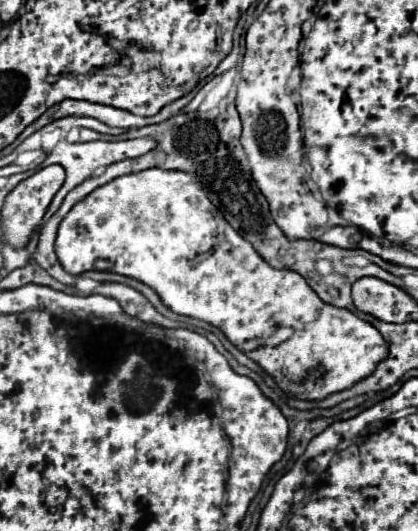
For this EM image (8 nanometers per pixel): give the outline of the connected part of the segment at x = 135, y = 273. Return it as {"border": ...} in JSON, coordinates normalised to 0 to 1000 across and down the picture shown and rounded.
{"border":[[[366,315],[366,318],[333,322],[333,326],[289,330],[289,333],[270,337],[270,341],[261,341],[261,345],[232,352],[232,356],[218,360],[203,375],[194,375],[194,379],[156,405],[156,412],[146,416],[141,435],[136,435],[136,450],[132,450],[132,476],[136,476],[136,484],[141,484],[146,499],[151,499],[151,507],[156,507],[160,514],[170,514],[170,518],[189,518],[189,514],[203,514],[203,510],[218,510],[218,507],[246,507],[246,510],[270,510],[270,514],[285,514],[285,518],[304,518],[304,522],[313,522],[313,525],[328,525],[328,529],[356,537],[356,540],[385,559],[390,574],[400,574],[414,589],[452,593],[452,597],[495,605],[495,608],[505,608],[510,616],[524,616],[524,620],[538,627],[538,635],[543,635],[562,653],[572,653],[572,657],[581,657],[581,646],[596,642],[596,638],[644,635],[667,612],[691,612],[691,616],[701,620],[701,631],[696,631],[696,638],[687,638],[682,646],[672,646],[672,650],[663,650],[663,653],[639,653],[639,650],[634,650],[634,653],[620,653],[620,657],[610,657],[610,661],[586,661],[586,669],[591,669],[596,676],[605,676],[610,684],[620,684],[620,691],[624,691],[634,702],[644,702],[644,706],[663,718],[663,725],[667,725],[691,748],[696,748],[691,721],[701,721],[701,718],[725,718],[725,714],[730,714],[739,702],[749,702],[763,687],[782,695],[787,718],[797,714],[797,725],[782,729],[782,744],[792,744],[792,740],[806,740],[806,736],[825,736],[825,733],[844,729],[849,721],[859,721],[864,714],[883,710],[883,706],[897,699],[897,691],[931,669],[931,646],[916,638],[916,631],[911,631],[888,608],[859,601],[859,597],[844,593],[840,586],[825,586],[825,582],[811,582],[811,578],[797,578],[797,574],[773,571],[773,567],[758,559],[758,552],[734,537],[734,529],[730,529],[715,514],[691,510],[691,507],[653,507],[653,503],[644,503],[644,499],[624,488],[624,480],[605,469],[605,461],[600,461],[596,454],[586,454],[586,450],[581,450],[581,446],[538,416],[533,401],[495,375],[495,367],[490,367],[481,345],[467,341],[467,330],[462,330],[462,326],[443,326],[443,322],[395,322],[395,318]]]}

